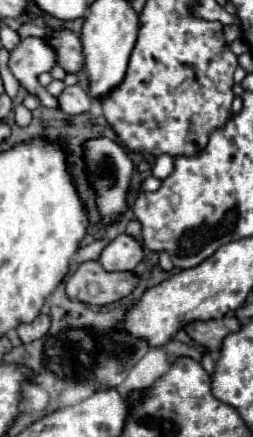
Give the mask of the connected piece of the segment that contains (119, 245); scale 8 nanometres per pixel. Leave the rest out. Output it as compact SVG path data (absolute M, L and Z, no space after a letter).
M121 233L103 249L99 263L107 271L133 271L141 259L143 259L143 245L139 243L139 239Z

